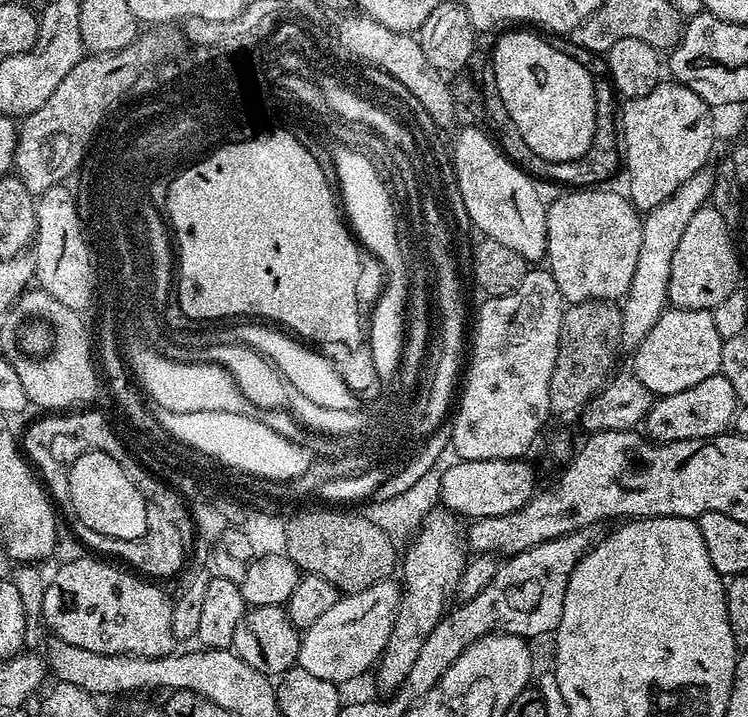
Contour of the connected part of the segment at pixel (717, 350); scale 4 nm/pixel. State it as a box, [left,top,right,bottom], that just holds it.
[631,308,723,396]

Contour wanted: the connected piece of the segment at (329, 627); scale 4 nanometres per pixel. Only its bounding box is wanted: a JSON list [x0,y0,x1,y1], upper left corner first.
[299,584,401,686]

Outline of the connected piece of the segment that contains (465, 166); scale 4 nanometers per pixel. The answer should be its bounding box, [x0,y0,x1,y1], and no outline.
[450,126,548,262]

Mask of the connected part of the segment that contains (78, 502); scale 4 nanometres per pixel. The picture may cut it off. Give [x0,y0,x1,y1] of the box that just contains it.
[67,453,148,540]

